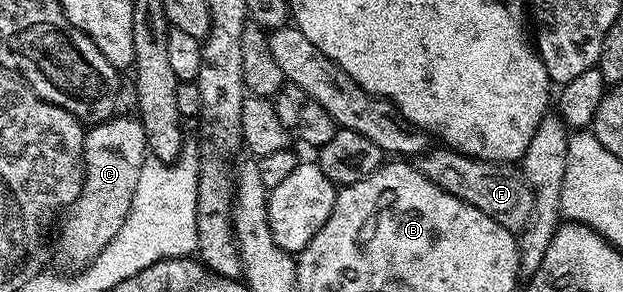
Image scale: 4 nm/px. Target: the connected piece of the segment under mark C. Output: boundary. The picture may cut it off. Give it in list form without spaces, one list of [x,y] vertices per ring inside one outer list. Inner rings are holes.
[[[123,113],[104,123],[89,126],[84,133],[84,184],[64,219],[64,236],[60,239],[60,255],[65,268],[83,269],[114,241],[118,229],[126,221],[134,201],[134,189],[149,154],[144,127],[139,118]]]

